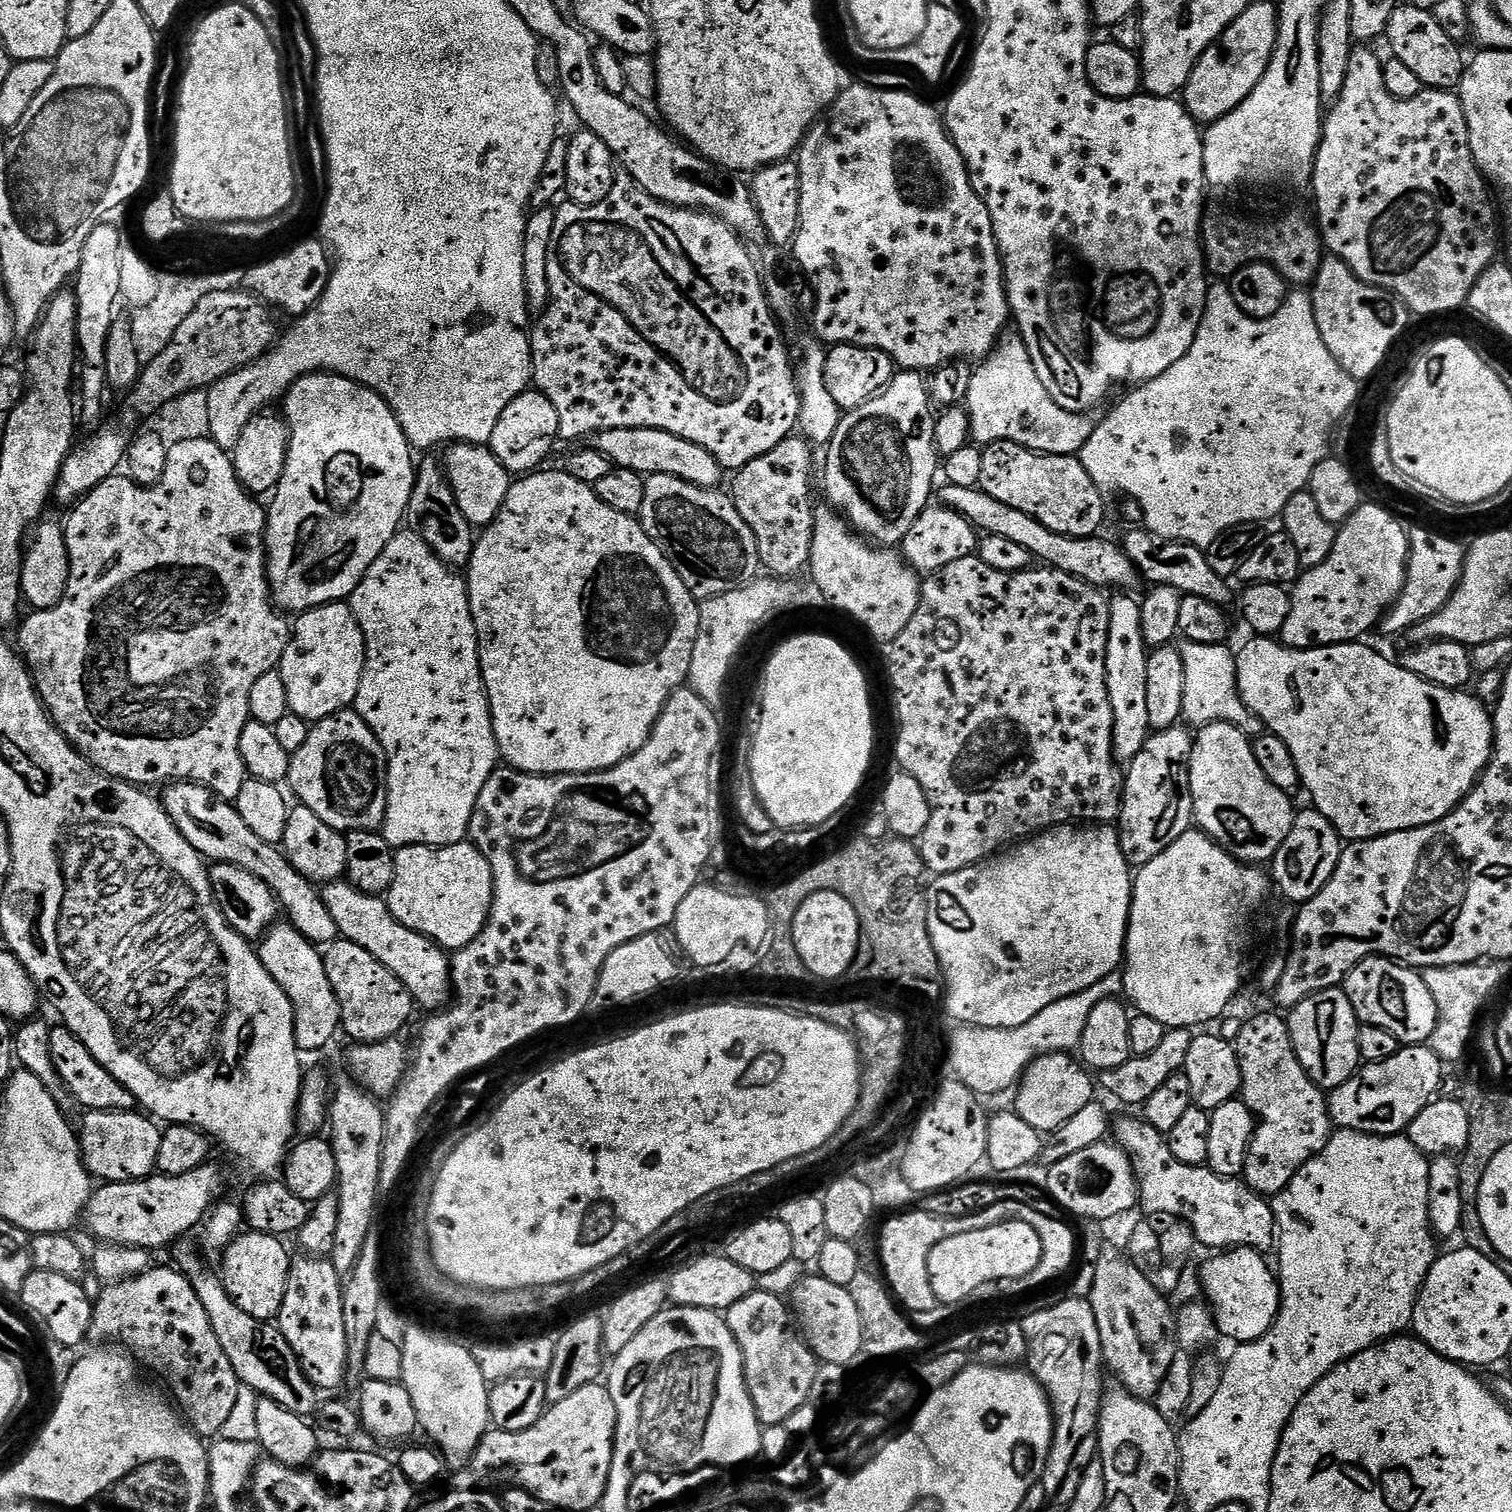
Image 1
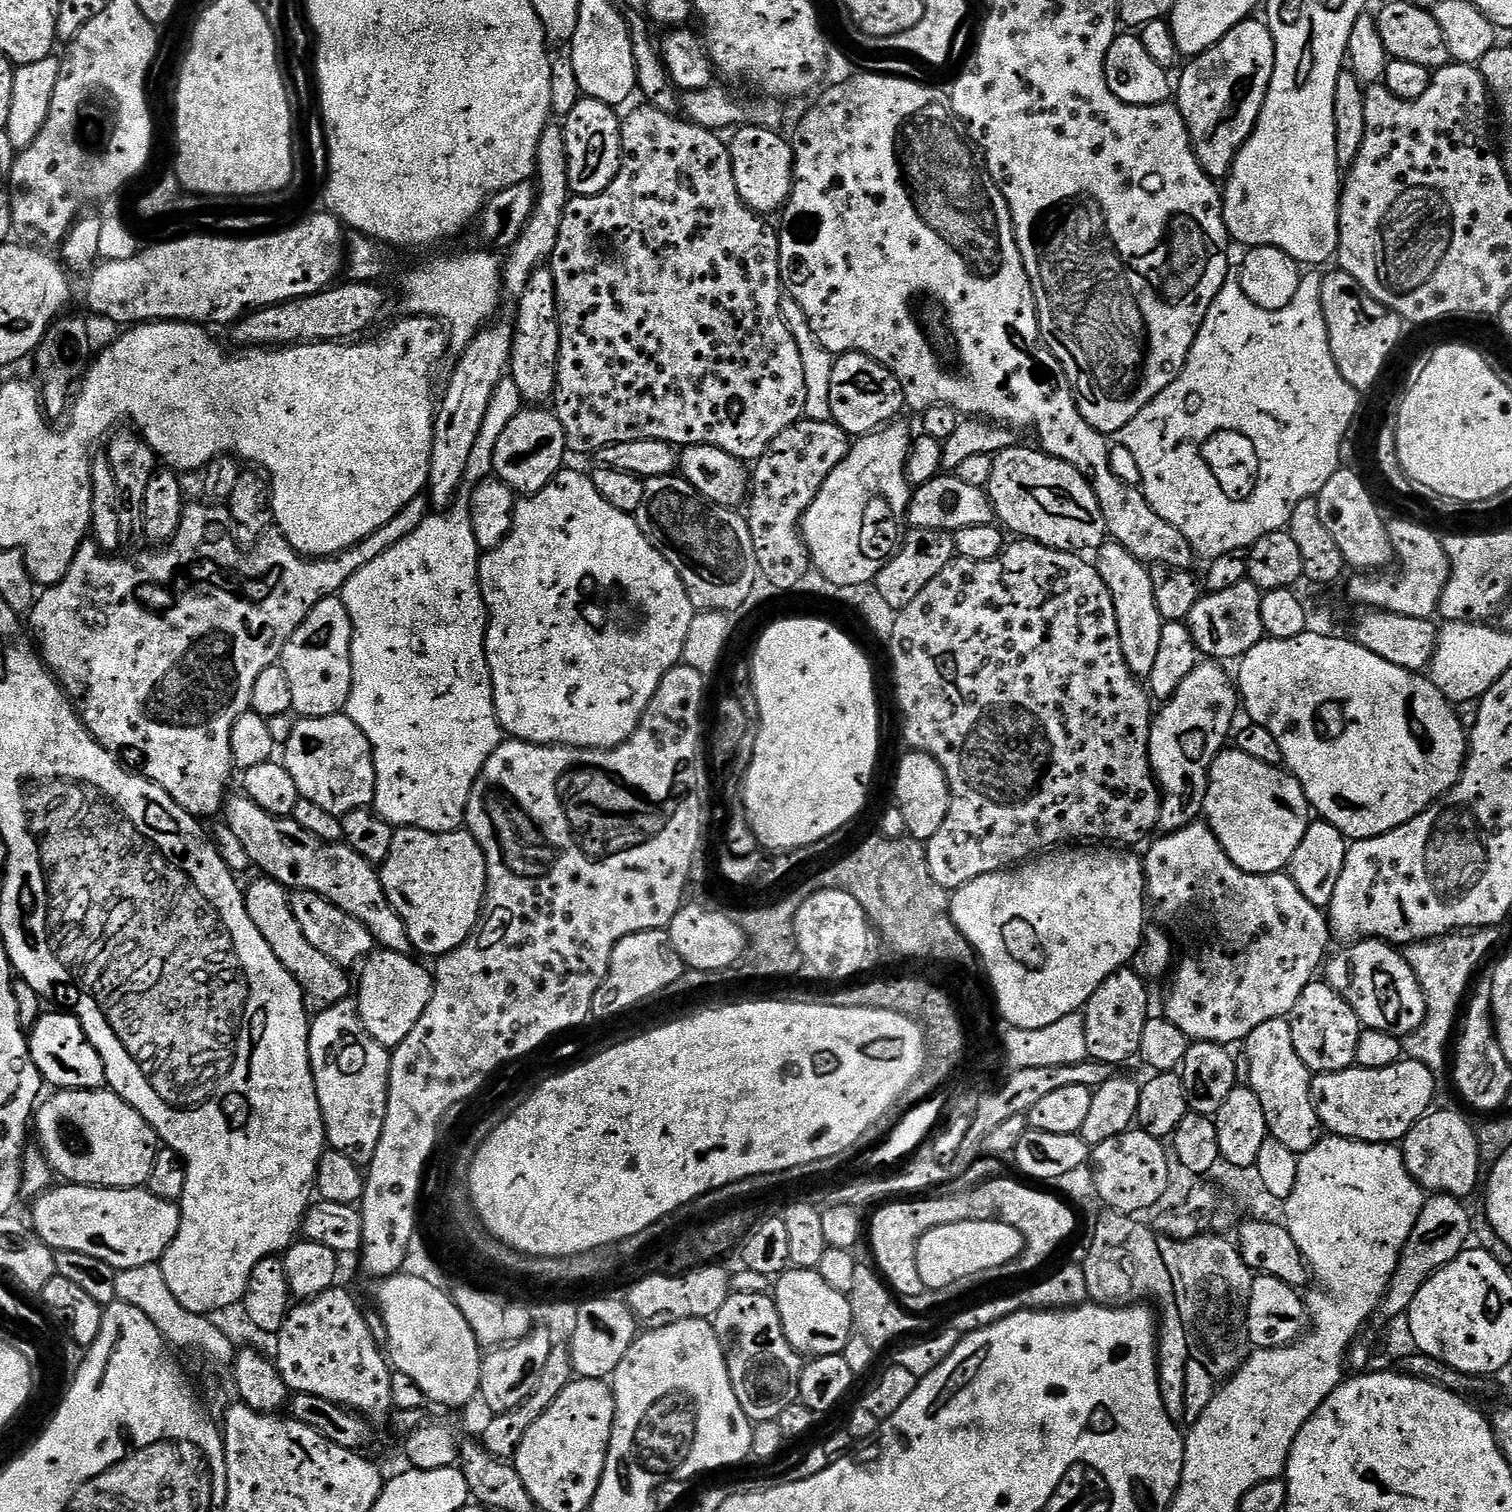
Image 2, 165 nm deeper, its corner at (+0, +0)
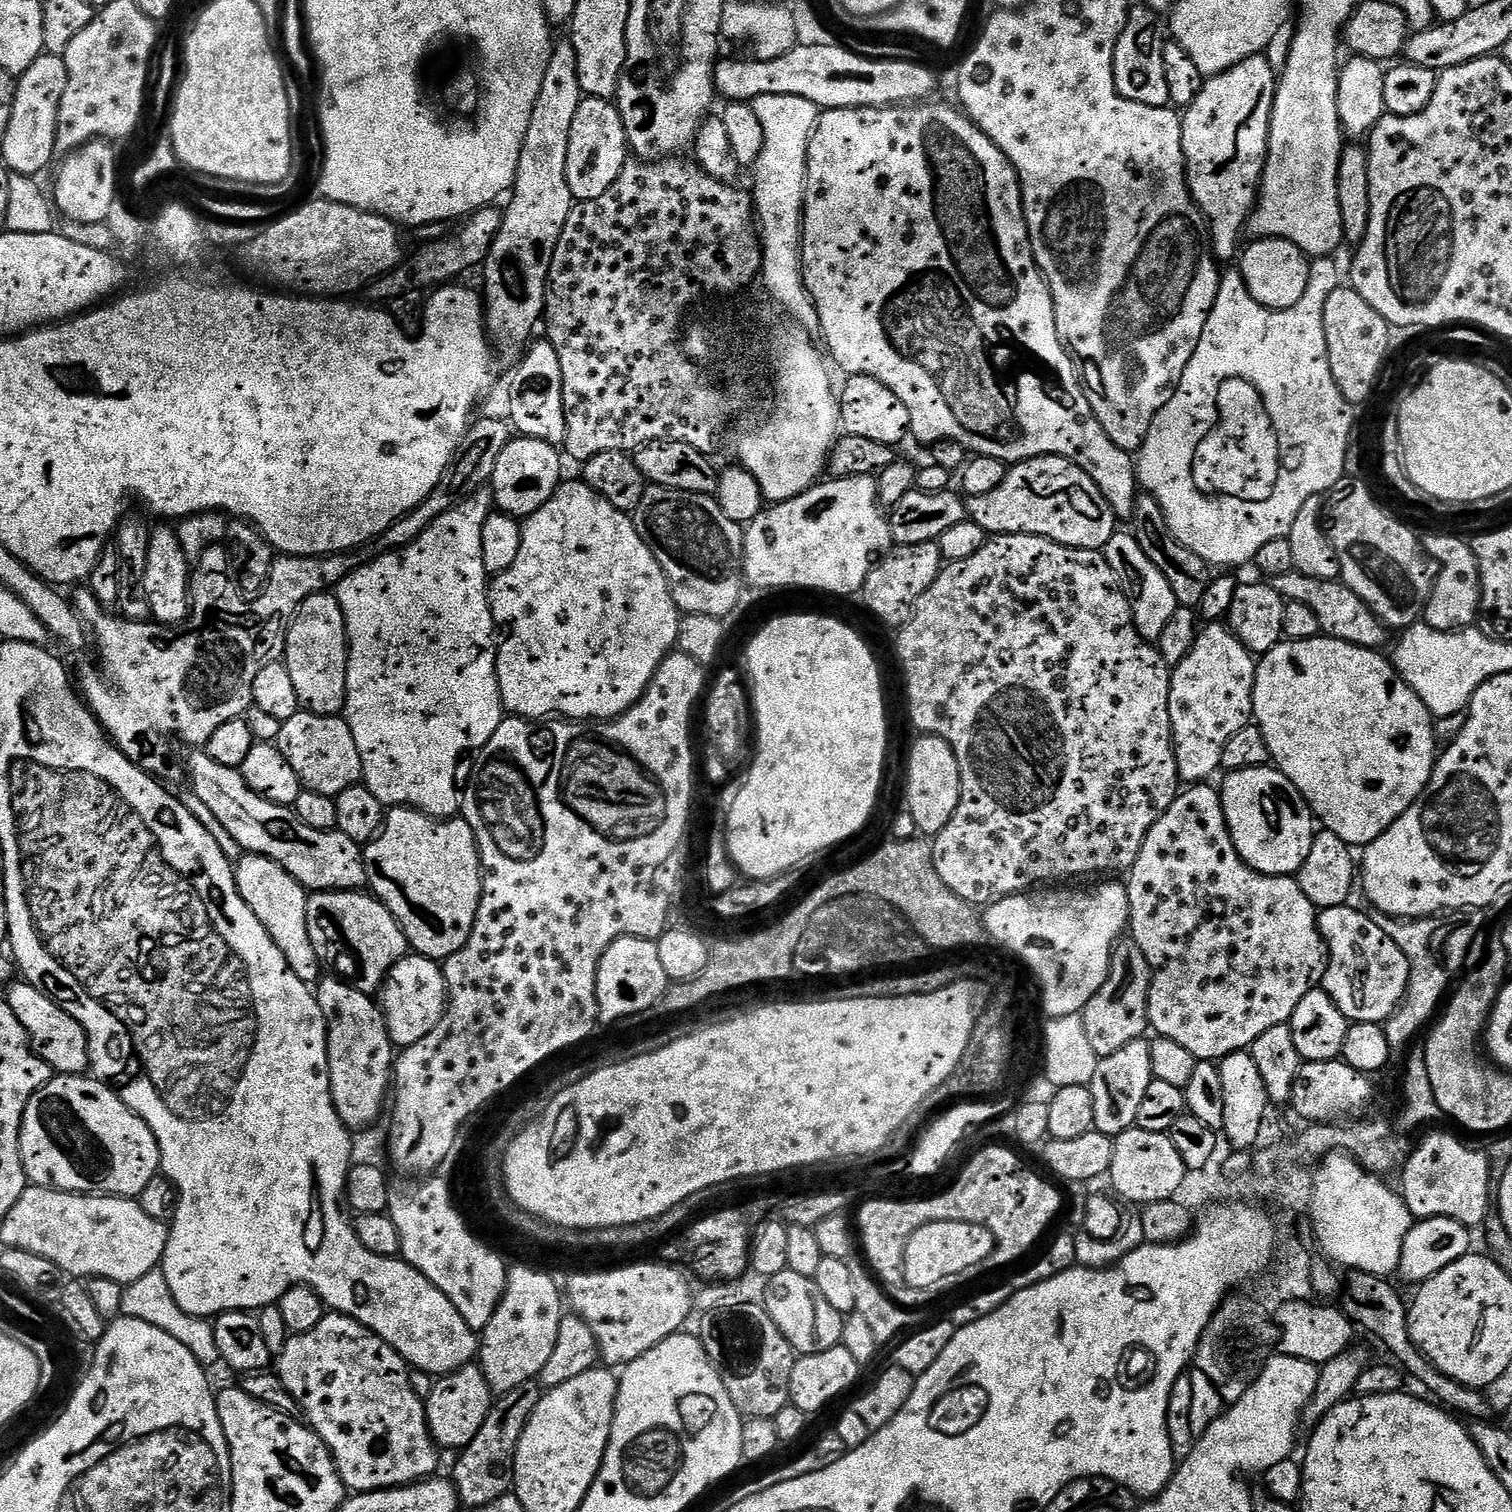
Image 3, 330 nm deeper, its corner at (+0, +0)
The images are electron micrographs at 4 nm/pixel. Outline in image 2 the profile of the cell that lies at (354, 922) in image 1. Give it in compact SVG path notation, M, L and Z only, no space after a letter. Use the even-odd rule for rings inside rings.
M243 794L234 796L225 803L222 816L228 819L228 828L232 831L233 838L240 843L241 850L264 871L261 873L267 879L274 880L289 890L313 892L324 900L329 900L334 906L338 906L346 914L353 916L355 920L367 926L373 941L381 949L403 954L413 951L412 943L408 941L406 926L402 922L402 918L388 905L384 887L380 884L380 873L370 861L362 858L353 848L348 847L347 843L319 840L316 836L302 830L295 820L268 816L261 808L257 808L247 796Z

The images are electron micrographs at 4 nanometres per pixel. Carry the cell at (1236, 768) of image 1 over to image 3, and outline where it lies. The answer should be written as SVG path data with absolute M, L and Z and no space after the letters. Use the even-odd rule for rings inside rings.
M1275 766L1229 772L1218 791L1232 847L1256 872L1295 877L1318 831L1308 803Z

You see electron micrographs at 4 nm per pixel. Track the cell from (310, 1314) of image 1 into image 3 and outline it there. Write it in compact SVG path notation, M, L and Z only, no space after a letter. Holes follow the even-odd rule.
M329 1311L322 1318L322 1322L318 1322L318 1326L314 1326L314 1330L289 1335L286 1346L275 1357L274 1371L279 1376L282 1386L286 1386L288 1393L296 1399L296 1407L302 1416L304 1412L303 1419L308 1427L317 1432L322 1438L322 1442L326 1442L326 1446L332 1451L332 1457L336 1460L336 1469L342 1478L345 1489L359 1494L361 1492L379 1492L381 1488L402 1488L405 1484L415 1484L421 1480L427 1480L435 1473L432 1471L439 1466L441 1453L435 1442L432 1441L432 1435L428 1429L424 1400L418 1394L414 1394L414 1386L410 1386L410 1365L381 1336L371 1332L362 1322L349 1316L343 1316L341 1312Z

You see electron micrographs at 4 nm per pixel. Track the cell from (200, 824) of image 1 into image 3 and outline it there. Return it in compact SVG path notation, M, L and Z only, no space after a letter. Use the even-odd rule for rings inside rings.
M364 890L354 892L312 892L308 897L306 922L310 942L322 958L327 957L328 944L348 944L356 955L357 968L350 975L350 983L358 990L376 994L384 987L388 972L402 957L409 955L408 939L396 915L375 896Z

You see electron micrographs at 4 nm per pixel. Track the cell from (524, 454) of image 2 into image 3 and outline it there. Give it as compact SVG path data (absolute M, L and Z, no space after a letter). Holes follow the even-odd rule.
M517 435L504 447L502 454L498 454L498 462L494 462L490 487L495 507L507 516L527 518L546 506L562 483L560 456L561 449L555 444Z

